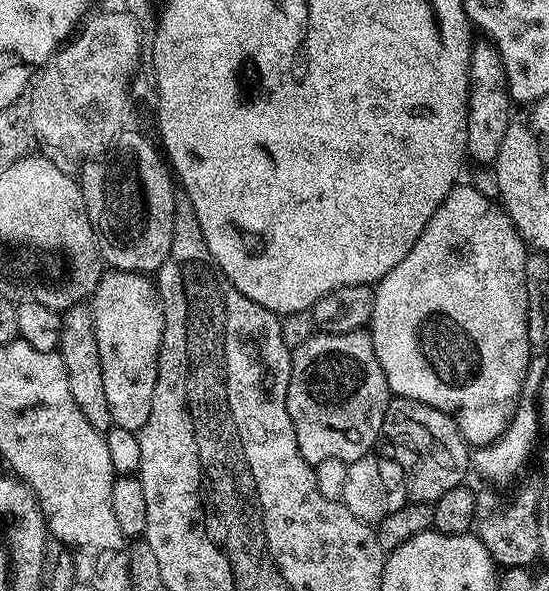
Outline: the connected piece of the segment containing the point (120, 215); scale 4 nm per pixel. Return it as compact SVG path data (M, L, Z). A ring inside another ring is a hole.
M126 131L117 138L106 156L87 161L81 169L89 223L95 232L100 255L112 270L158 274L169 255L169 247L173 247L177 189L160 150L156 146L155 149L141 134Z

